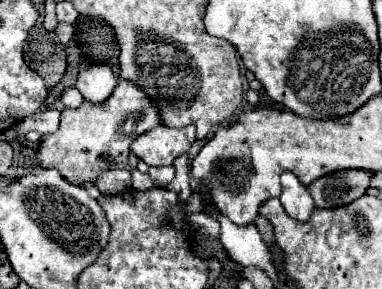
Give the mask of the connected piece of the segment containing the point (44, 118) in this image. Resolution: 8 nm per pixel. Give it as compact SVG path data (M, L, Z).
M48 109L44 112L40 112L38 116L30 116L30 118L24 118L16 128L20 134L28 134L28 132L38 132L38 134L50 134L58 128L58 120L60 120L60 110Z

